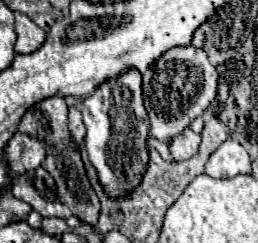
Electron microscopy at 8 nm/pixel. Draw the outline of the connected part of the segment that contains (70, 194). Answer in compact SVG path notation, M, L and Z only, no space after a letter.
M52 96L52 98L46 98L46 100L34 104L24 114L24 118L20 120L18 130L44 142L44 146L46 146L46 160L44 160L42 166L56 180L58 198L70 208L70 212L80 222L96 226L98 224L98 214L100 214L100 200L98 200L94 188L90 186L90 180L86 176L86 168L84 168L84 162L80 158L80 152L74 146L74 142L70 140L70 132L68 132L68 124L66 124L66 114L68 114L68 106L66 106L64 98L62 96Z

